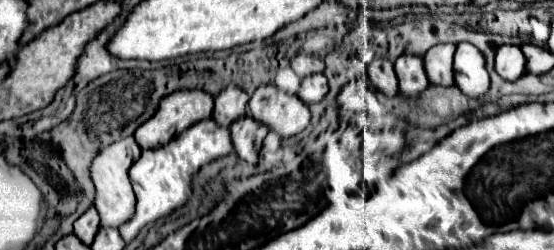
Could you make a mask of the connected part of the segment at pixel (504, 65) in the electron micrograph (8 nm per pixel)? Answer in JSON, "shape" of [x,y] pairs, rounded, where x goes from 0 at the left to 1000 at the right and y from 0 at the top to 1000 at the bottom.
{"shape":[[[930,180],[901,188],[901,204],[894,220],[894,284],[915,324],[937,316],[937,300],[948,292],[948,228],[944,228],[940,196]]]}

